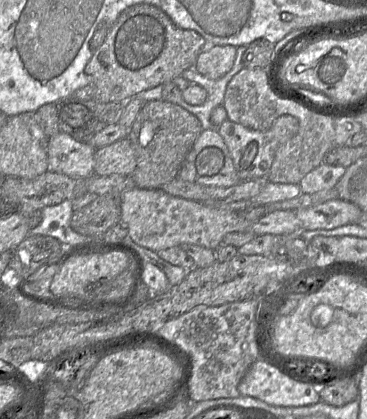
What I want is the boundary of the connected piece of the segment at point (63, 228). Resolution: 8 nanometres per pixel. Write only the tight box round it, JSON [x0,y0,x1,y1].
[31,199,99,248]

